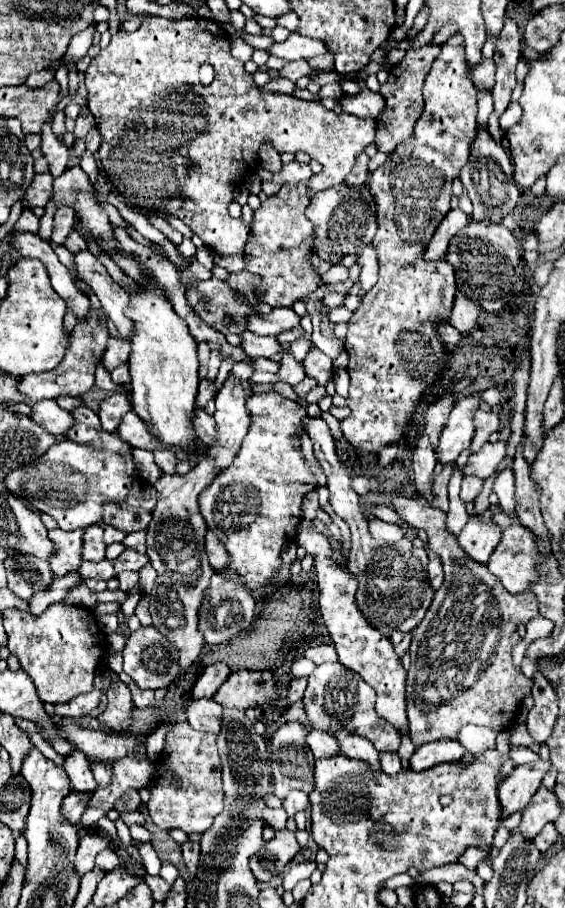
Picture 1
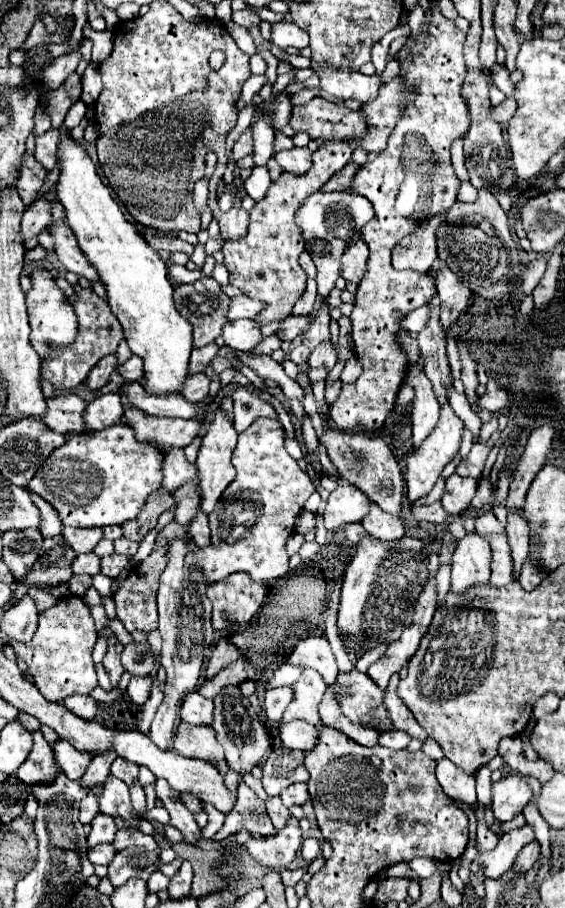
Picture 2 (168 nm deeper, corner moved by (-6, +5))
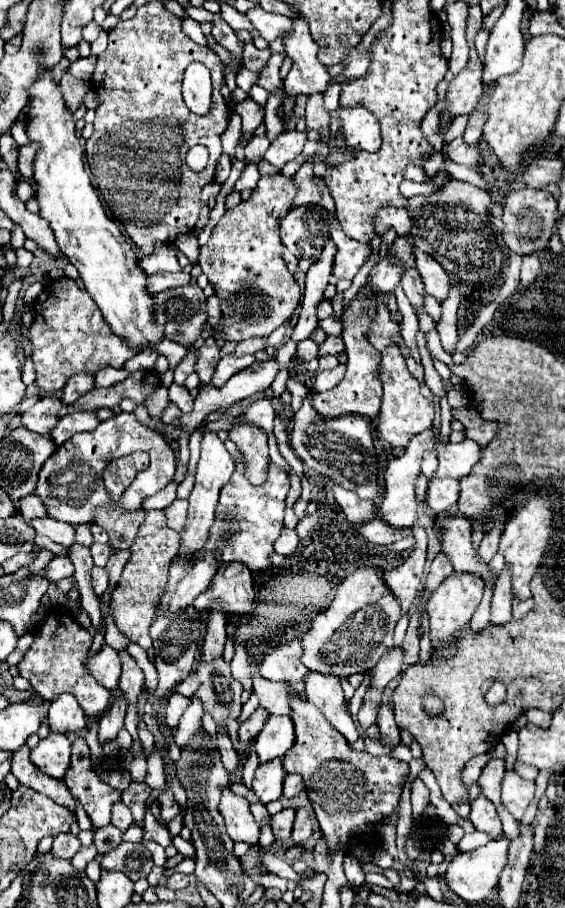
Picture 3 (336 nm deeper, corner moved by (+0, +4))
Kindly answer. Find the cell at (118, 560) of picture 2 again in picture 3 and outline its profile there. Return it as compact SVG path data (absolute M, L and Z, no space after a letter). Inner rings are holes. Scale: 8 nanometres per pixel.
M92 568L92 572L90 572L90 584L94 588L94 594L102 596L104 590L106 590L106 586L108 586L108 574L106 574L106 570L104 568Z

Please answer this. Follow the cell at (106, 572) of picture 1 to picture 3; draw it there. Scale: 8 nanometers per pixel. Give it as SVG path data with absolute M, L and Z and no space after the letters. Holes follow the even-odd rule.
M56 556L48 562L48 566L44 568L44 576L52 582L58 582L62 578L68 578L74 574L74 566L68 560L68 556Z

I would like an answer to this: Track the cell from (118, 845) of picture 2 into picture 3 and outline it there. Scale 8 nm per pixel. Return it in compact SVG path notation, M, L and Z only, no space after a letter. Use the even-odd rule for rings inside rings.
M108 824L94 832L94 846L98 848L100 854L104 854L110 848L117 848L123 842L122 836L123 833L118 828Z

